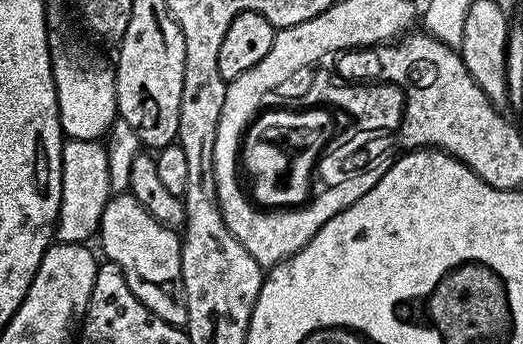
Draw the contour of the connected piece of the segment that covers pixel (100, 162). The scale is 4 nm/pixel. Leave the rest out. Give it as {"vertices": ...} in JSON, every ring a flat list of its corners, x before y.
{"vertices":[[65,138,62,149,62,201,56,218,55,238,61,243,87,244,88,238,91,235,93,238,100,230,102,213,112,192,107,146,94,139]]}

